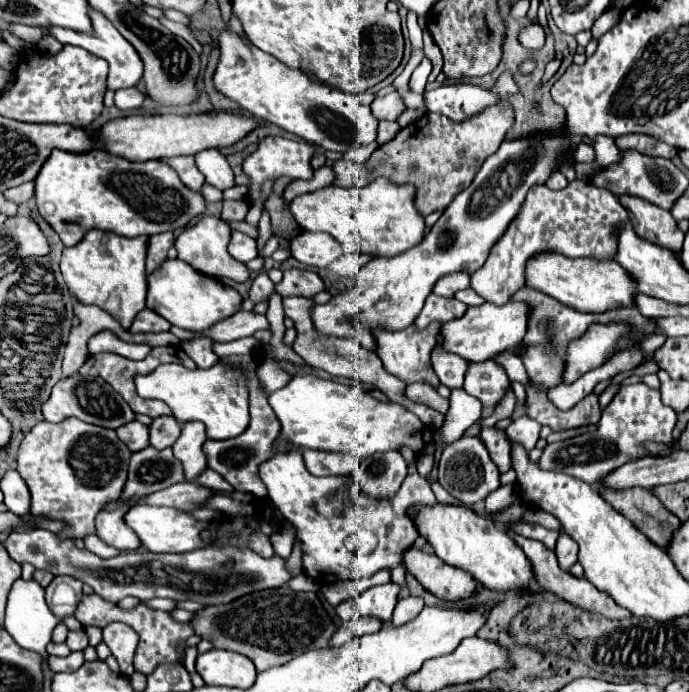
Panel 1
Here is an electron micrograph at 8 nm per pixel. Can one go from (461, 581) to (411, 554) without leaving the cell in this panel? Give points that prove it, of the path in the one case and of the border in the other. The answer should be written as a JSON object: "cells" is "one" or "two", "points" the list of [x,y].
{"cells":"one","points":[[446,578]]}

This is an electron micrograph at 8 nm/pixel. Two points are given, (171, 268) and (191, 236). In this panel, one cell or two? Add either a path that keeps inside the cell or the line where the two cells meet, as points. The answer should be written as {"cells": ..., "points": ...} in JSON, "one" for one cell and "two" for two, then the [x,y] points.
{"cells":"two","points":[[177,258],[181,259],[182,261],[185,261],[186,263],[189,263],[196,271],[199,271],[204,275],[219,278]]}

